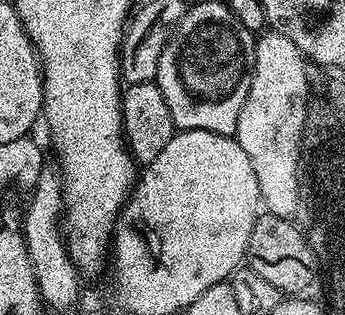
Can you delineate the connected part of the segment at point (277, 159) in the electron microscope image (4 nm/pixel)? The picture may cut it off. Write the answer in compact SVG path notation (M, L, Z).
M274 29L262 33L256 39L256 44L253 76L249 79L247 100L243 100L243 108L239 112L235 137L243 152L247 152L251 168L255 168L255 180L259 180L264 209L286 218L293 204L289 140L296 125L292 116L296 113L297 99L304 91L301 61L306 57L290 38Z

